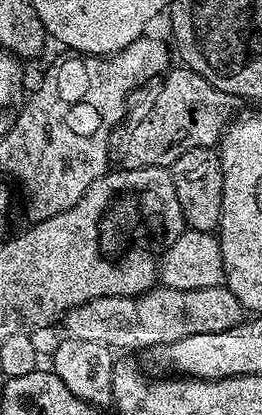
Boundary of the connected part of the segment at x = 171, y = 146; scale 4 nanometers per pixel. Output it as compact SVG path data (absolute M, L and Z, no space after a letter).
M177 67L166 72L162 80L163 88L156 93L147 116L132 129L131 136L127 139L127 148L123 151L124 168L170 168L171 164L193 149L214 148L222 140L224 132L232 122L232 100L229 96L209 85L205 77L201 77L190 67Z

